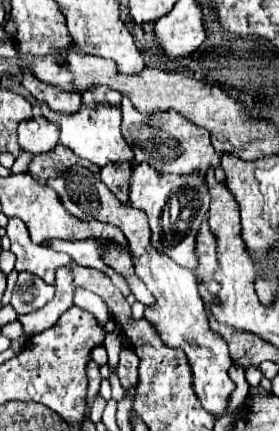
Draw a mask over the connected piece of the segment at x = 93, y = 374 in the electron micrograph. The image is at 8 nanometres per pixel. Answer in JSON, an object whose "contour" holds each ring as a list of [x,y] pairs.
{"contour":[[[91,360],[89,364],[87,364],[87,378],[89,378],[89,390],[87,390],[87,412],[91,410],[91,404],[93,404],[93,400],[97,398],[97,394],[99,394],[99,384],[101,384],[101,374],[99,374],[99,366]]]}

